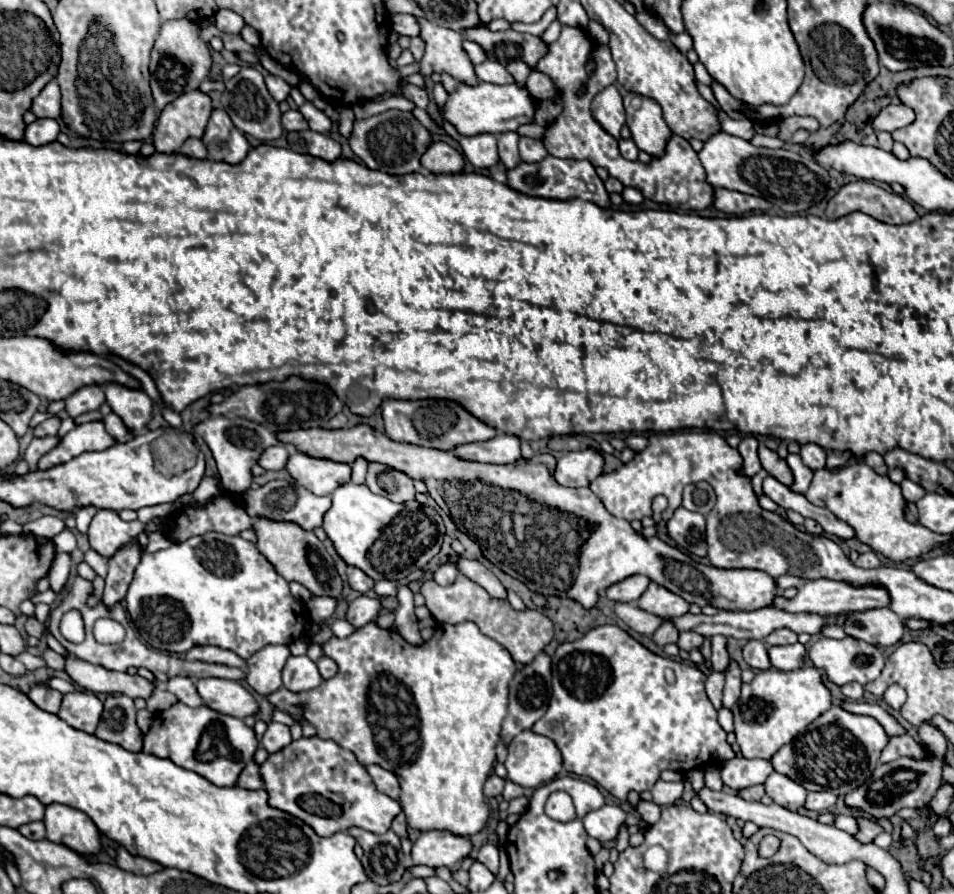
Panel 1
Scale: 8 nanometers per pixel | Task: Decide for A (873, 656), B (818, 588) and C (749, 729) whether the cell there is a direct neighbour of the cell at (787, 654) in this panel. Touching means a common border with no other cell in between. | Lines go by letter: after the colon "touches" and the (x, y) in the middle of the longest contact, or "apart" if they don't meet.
A: touches (807, 653)
B: apart
C: touches (789, 670)

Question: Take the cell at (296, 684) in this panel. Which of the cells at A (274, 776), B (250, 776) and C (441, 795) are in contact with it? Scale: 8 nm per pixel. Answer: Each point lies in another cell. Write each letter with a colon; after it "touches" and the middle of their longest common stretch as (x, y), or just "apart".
A: apart
B: apart
C: touches (302, 691)

